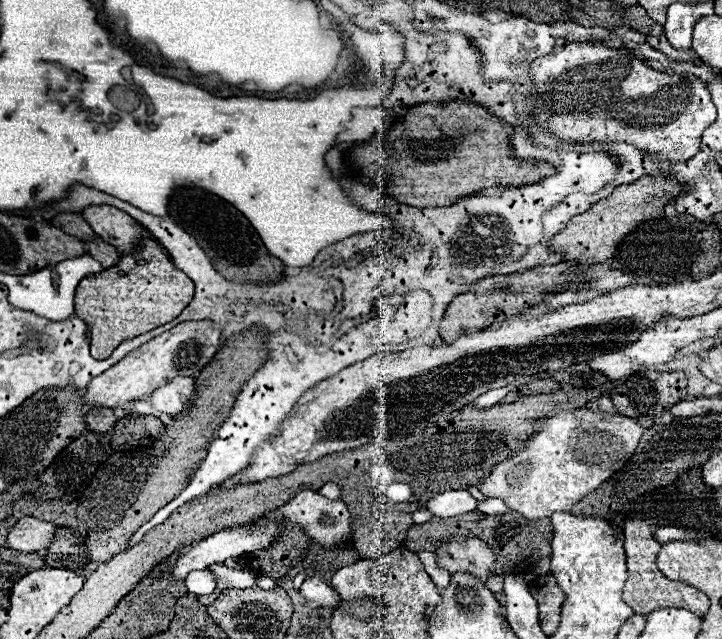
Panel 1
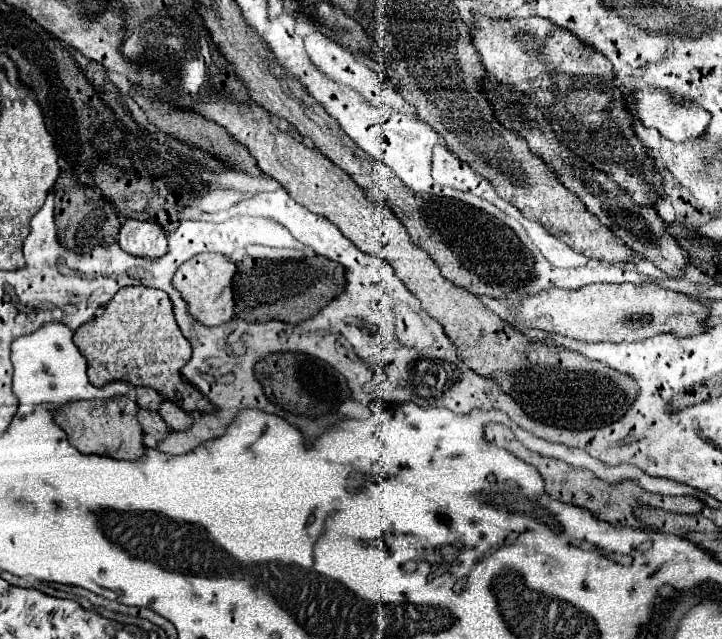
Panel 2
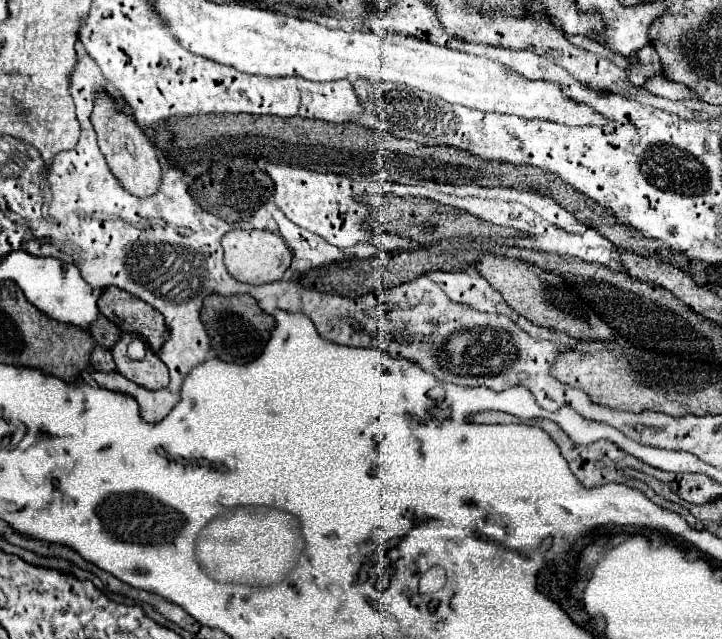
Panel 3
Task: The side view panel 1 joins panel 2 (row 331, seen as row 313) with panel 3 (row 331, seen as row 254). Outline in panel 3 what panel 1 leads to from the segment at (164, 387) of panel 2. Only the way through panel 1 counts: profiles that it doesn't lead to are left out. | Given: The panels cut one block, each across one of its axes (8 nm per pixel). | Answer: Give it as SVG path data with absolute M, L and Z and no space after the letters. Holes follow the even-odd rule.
M116 286L106 288L98 300L98 310L122 332L142 336L150 344L152 352L158 352L166 342L164 316L126 290Z

